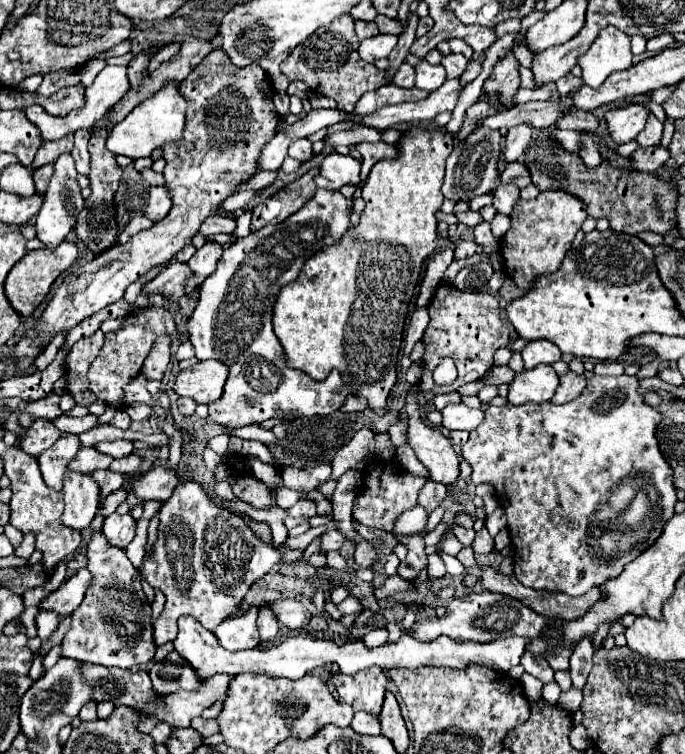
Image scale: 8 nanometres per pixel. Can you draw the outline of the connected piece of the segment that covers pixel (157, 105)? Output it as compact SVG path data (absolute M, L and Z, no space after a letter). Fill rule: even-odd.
M168 84L156 96L152 96L150 100L144 100L140 106L136 106L118 126L112 128L112 132L106 140L106 148L116 156L120 154L120 156L128 156L132 160L150 156L152 150L182 138L184 118L186 118L186 100L180 96L176 84Z

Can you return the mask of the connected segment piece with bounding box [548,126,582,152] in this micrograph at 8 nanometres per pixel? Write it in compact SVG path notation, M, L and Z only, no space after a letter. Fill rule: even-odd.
M548 128L550 130L550 134L552 136L556 136L558 138L558 142L568 150L568 152L578 152L580 150L580 132L576 132L576 130L558 130L558 128Z

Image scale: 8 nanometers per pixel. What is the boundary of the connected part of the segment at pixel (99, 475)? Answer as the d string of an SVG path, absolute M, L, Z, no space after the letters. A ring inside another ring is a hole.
M96 470L92 472L92 478L98 482L100 486L100 508L102 508L102 502L108 494L116 492L122 484L124 484L124 476L118 474L118 472L112 472L112 470Z

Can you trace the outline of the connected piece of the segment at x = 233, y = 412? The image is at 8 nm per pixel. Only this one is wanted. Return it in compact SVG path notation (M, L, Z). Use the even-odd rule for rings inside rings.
M316 188L316 194L304 208L286 222L264 226L230 244L230 248L222 252L216 272L202 282L198 306L188 318L188 332L198 360L212 358L228 366L228 380L222 396L208 404L208 416L216 424L240 428L262 424L270 418L328 416L340 410L352 394L338 370L332 370L326 380L314 382L308 374L288 368L284 350L272 330L272 308L280 288L298 278L306 258L342 238L350 226L350 212L352 200L346 200L340 192ZM316 228L324 228L320 238L314 238Z

